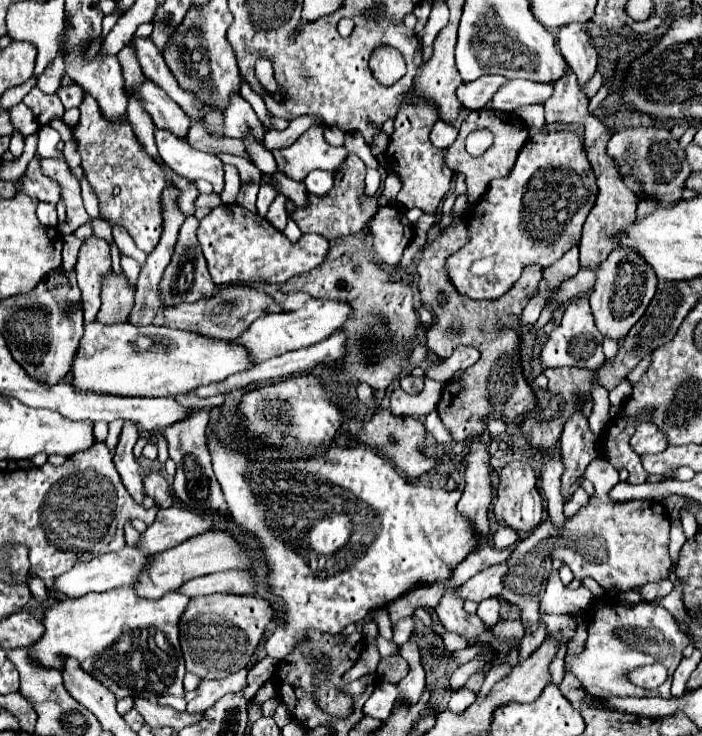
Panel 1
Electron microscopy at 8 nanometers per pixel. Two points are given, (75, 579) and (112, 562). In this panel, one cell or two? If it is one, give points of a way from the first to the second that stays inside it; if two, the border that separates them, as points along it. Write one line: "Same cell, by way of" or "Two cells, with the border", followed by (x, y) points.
Same cell, by way of (93, 571)

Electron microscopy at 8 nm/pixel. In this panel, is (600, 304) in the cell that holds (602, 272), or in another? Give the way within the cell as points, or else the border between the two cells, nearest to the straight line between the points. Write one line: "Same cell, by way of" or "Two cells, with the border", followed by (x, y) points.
Same cell, by way of (607, 290)

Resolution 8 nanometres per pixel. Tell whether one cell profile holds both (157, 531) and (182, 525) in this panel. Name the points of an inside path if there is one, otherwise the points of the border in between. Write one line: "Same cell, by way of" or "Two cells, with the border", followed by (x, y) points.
Same cell, by way of (171, 528)

